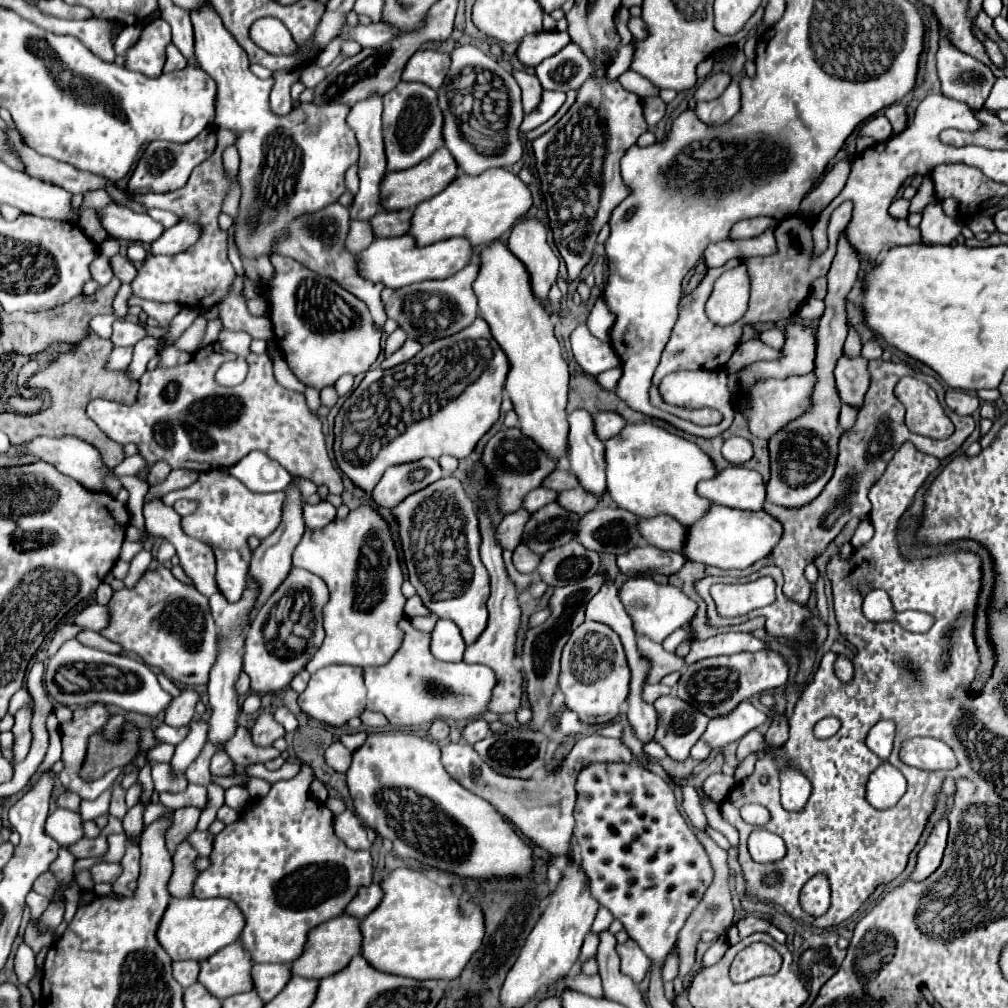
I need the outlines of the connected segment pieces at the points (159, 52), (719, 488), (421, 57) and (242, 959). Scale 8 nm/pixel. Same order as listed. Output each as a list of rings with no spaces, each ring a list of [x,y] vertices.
[[[162,18],[146,24],[140,34],[140,40],[126,50],[124,66],[128,70],[158,78],[162,74],[164,48],[168,42],[170,42],[170,30]]]
[[[728,466],[716,474],[716,478],[702,480],[696,486],[698,494],[702,498],[708,498],[712,504],[738,508],[738,510],[762,510],[762,504],[766,500],[766,486],[762,482],[762,476],[754,470],[748,470],[744,466]]]
[[[418,50],[406,64],[402,78],[406,82],[424,82],[438,90],[448,74],[450,54],[440,54],[436,50]]]
[[[234,942],[224,950],[218,950],[204,962],[200,962],[198,982],[216,998],[224,1000],[228,996],[252,990],[250,978],[252,962],[244,948]]]

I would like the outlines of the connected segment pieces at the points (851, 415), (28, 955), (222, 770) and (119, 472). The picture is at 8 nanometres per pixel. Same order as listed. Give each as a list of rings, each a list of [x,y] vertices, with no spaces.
[[[842,404],[842,410],[840,410],[840,426],[844,428],[844,432],[850,432],[852,426],[856,422],[856,412],[852,408],[848,408],[846,404]]]
[[[20,944],[18,950],[16,950],[16,956],[14,956],[14,970],[18,974],[18,980],[22,984],[26,984],[34,972],[36,972],[36,964],[34,964],[34,952],[32,948],[28,948],[28,944]]]
[[[218,752],[218,754],[212,756],[210,774],[212,774],[212,776],[236,776],[238,770],[236,770],[234,762],[228,758],[226,752]]]
[[[135,454],[134,456],[126,457],[118,466],[114,468],[114,473],[116,476],[126,476],[137,474],[142,467],[146,465],[146,462],[140,454]]]

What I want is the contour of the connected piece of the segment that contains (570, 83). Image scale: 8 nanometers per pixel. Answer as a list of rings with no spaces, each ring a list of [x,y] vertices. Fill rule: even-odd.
[[[570,42],[558,54],[538,64],[536,76],[544,90],[580,90],[586,78],[596,76],[596,62],[588,58],[580,46]]]

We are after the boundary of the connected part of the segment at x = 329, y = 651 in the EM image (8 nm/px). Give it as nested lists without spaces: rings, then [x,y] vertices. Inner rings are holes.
[[[362,504],[356,510],[352,510],[344,520],[336,518],[334,522],[330,522],[320,530],[306,530],[300,544],[294,550],[292,566],[304,568],[320,576],[330,592],[330,600],[324,606],[326,638],[320,650],[312,656],[312,660],[306,666],[310,674],[330,664],[350,664],[364,668],[364,666],[382,666],[384,662],[388,662],[388,658],[392,658],[392,654],[400,648],[402,642],[402,632],[398,628],[398,622],[404,616],[406,598],[400,592],[402,568],[390,524],[378,514],[374,506]]]

